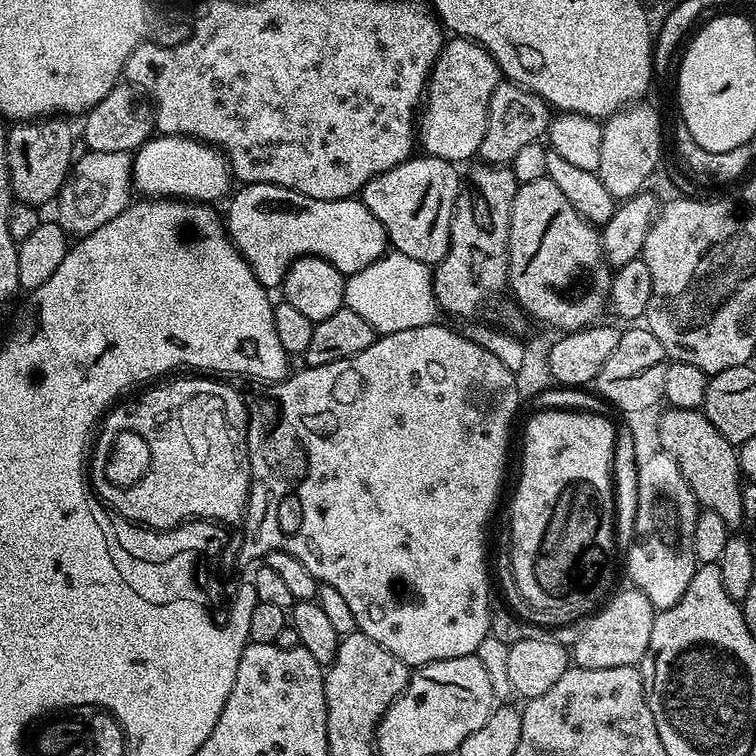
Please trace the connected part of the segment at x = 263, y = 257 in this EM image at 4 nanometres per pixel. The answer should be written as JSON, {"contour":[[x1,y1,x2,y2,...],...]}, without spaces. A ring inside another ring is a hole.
{"contour":[[245,184,237,189,237,192,235,189,231,193,230,199,227,201,227,204,229,203,228,216,226,212,228,236,250,266,254,278,258,278,258,282,264,288,279,289,286,278,288,267,303,256,322,258,326,262,330,262,330,266,343,272,345,277,349,277,358,270,370,266,370,262,374,262,389,251,390,245,386,230,382,226,382,222,378,222,378,218,374,218,374,214,370,214,363,199,310,198,306,194,298,194,294,190,273,184]]}

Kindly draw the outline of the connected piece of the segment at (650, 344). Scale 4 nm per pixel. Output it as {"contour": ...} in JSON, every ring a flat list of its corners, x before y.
{"contour":[[647,326,625,327,618,338,618,347,610,353,610,358,606,358,606,366,598,370,594,381,595,391,604,397,613,409,644,412,664,400,666,370,669,363,670,358,662,342,654,338]]}

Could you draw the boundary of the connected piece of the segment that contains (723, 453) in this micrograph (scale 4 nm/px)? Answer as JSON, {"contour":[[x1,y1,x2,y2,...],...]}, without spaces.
{"contour":[[673,408,660,416,660,425,656,432,660,435,659,447,674,462,678,462,678,470,682,470,682,478,686,478,686,486,694,494,697,505,705,512,718,514,722,522,726,522,729,530,740,530,746,521,742,510,742,477,738,466,737,445,732,444,706,418,703,411,695,408]]}

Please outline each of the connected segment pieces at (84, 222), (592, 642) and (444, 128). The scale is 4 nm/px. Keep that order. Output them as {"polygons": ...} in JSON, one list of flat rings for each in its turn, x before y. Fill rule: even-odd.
{"polygons":[[[87,151,72,165,62,190,57,196,55,221,74,238,85,236,116,218,128,208,132,197,132,156,124,151]],[[628,586,625,592,620,592,601,612,596,612,592,617,587,617,588,625,580,629,577,641,570,648,570,660,575,667,589,668,590,670,606,670,614,666,636,666,644,660,646,650,650,646,650,630,654,626,657,609,646,594,642,594,635,586]],[[464,36,449,39,428,75,426,95,418,116,419,147,427,155,453,162,475,157,482,146,482,138,486,138,490,94,494,94,500,83,500,68,481,44]]]}

